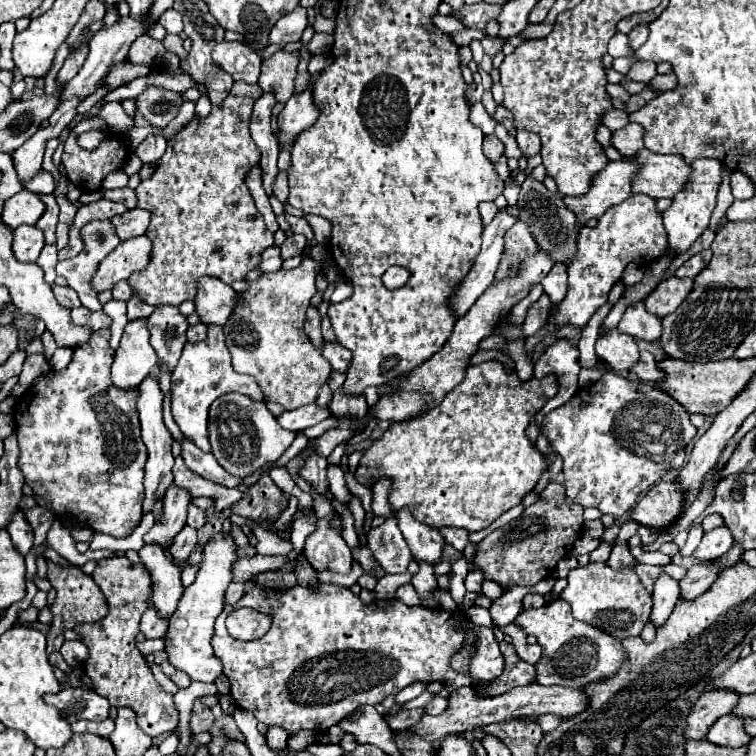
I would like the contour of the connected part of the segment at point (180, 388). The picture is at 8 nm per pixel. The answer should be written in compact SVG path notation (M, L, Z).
M208 325L208 335L204 341L186 343L182 357L172 373L172 419L180 427L186 439L190 439L202 451L210 451L208 441L208 409L218 395L238 391L242 395L252 395L252 401L264 401L262 389L250 375L240 375L232 369L230 351L224 343L224 333L220 325Z

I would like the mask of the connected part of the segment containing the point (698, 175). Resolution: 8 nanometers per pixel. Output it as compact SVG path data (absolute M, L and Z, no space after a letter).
M701 158L694 161L694 173L690 173L690 181L686 181L686 189L678 193L678 197L672 197L672 205L664 211L664 227L668 233L668 247L670 253L680 255L692 247L692 243L702 235L704 229L708 229L710 215L716 207L716 195L718 187L722 183L722 163L713 158Z

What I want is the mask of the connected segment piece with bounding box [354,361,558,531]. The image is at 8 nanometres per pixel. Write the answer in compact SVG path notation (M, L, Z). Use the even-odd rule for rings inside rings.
M500 361L468 365L464 381L446 393L440 405L432 407L418 419L388 427L386 433L364 451L354 477L366 487L374 487L380 479L390 479L392 487L388 493L388 503L392 513L408 507L418 521L434 529L458 527L482 531L490 527L502 513L518 505L522 497L534 489L542 471L546 469L542 453L532 447L524 431L530 423L530 417L534 417L534 413L540 411L544 403L556 395L556 391L558 383L554 375L520 383L518 375L508 375Z

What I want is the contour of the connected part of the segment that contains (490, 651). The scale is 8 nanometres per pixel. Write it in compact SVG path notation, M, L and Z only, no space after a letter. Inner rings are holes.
M318 583L318 589L296 585L286 591L272 591L268 587L254 585L248 593L244 593L236 607L252 607L259 612L272 614L272 627L264 637L250 643L236 641L228 635L224 619L228 617L232 607L234 605L220 613L212 637L214 655L222 661L224 675L232 685L230 693L240 709L254 713L254 717L266 725L284 727L290 735L302 729L324 731L354 713L360 705L376 705L384 697L398 693L400 689L418 681L438 681L452 693L464 685L476 687L478 683L494 681L502 675L504 669L504 657L490 627L474 625L462 613L408 607L400 599L386 599L364 605L358 595L338 583ZM468 631L474 631L474 653L470 655L468 673L460 673L450 667L450 659L462 649Z

